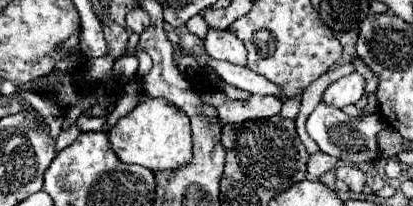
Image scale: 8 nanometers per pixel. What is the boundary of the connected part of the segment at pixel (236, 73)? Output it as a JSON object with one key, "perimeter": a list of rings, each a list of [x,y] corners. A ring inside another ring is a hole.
{"perimeter":[[[196,48],[196,54],[198,54],[200,66],[202,66],[202,68],[212,68],[212,70],[216,70],[218,76],[220,76],[224,82],[228,82],[228,84],[232,84],[232,86],[236,86],[236,88],[240,88],[240,90],[248,90],[248,92],[252,92],[252,94],[272,94],[272,96],[278,96],[278,98],[286,100],[286,96],[284,96],[284,92],[280,90],[280,86],[270,84],[268,80],[260,78],[260,76],[254,74],[252,70],[240,68],[240,66],[232,66],[232,64],[228,64],[228,62],[210,60],[208,54],[206,54],[204,50],[200,50],[200,48]]]}

